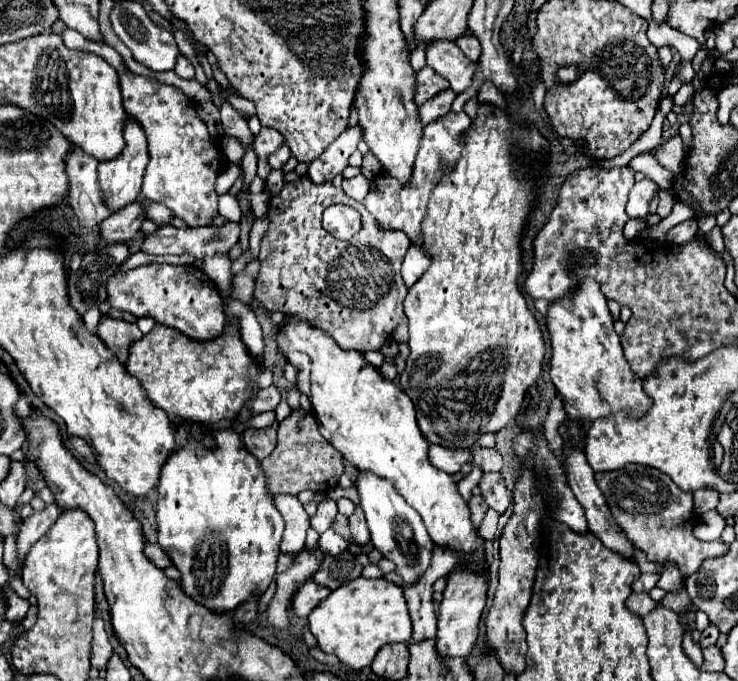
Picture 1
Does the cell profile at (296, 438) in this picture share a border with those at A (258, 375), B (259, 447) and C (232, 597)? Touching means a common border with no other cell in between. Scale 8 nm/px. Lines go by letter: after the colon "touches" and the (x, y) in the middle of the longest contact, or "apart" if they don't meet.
A: apart
B: touches (275, 444)
C: touches (264, 478)

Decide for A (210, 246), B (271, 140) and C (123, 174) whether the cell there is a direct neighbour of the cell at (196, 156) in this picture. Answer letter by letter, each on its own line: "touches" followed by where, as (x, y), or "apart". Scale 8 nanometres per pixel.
A: touches (199, 226)
B: apart
C: touches (147, 149)

